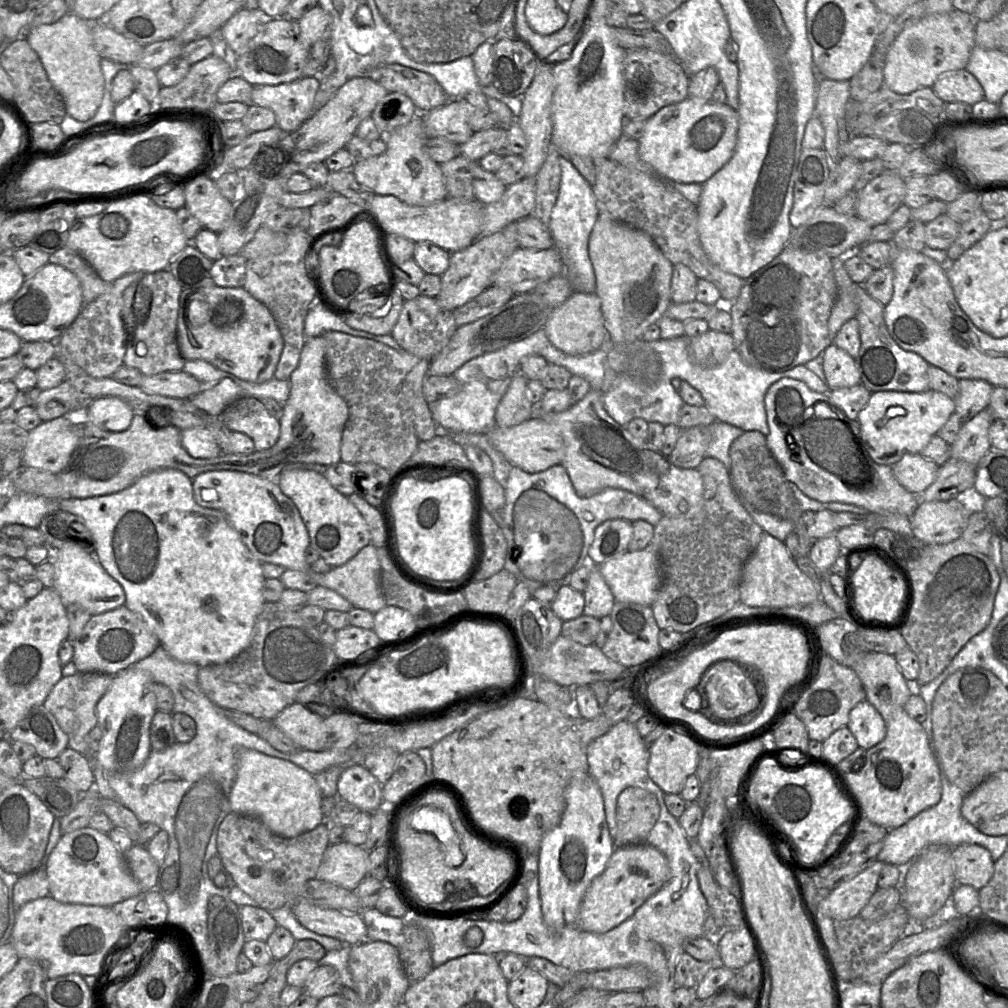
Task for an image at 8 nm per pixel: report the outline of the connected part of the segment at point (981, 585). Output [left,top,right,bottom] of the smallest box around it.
[900,538,1000,689]

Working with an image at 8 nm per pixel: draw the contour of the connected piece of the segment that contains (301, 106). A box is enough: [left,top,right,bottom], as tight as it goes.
[251,76,319,133]

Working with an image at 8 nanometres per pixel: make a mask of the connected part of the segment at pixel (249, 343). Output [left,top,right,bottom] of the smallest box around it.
[177,285,283,383]

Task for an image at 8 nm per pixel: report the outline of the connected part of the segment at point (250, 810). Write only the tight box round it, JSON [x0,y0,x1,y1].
[229,749,324,838]

